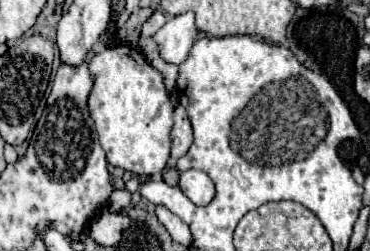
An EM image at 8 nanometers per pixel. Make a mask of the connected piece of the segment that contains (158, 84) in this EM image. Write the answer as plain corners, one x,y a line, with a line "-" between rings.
127,44
97,52
89,62
89,70
93,88
87,104
107,162
135,174
153,176
163,172
171,150
169,134
173,126
173,104
163,76
145,62
137,48

